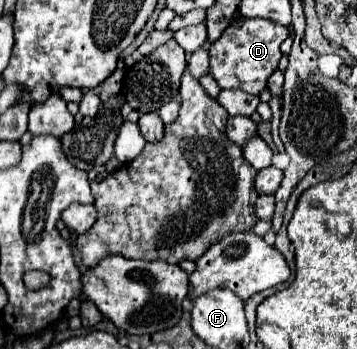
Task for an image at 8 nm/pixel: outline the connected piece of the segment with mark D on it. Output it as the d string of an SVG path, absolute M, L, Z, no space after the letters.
M263 18L233 20L217 42L209 46L209 74L217 80L219 88L239 88L247 94L259 96L267 88L267 78L277 70L281 60L281 42L289 36L285 26L275 26Z

